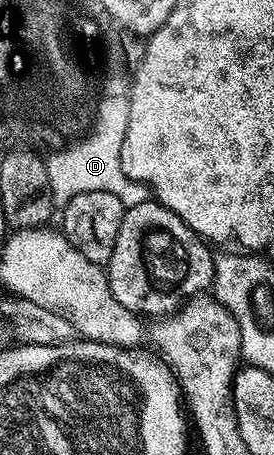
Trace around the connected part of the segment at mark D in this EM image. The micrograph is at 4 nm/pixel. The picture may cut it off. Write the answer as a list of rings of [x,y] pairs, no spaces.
[[[113,98],[113,104],[103,106],[101,126],[91,136],[91,140],[69,150],[69,154],[63,154],[63,166],[47,167],[49,187],[56,207],[63,208],[72,197],[79,196],[82,192],[111,192],[126,208],[139,204],[148,197],[148,187],[134,184],[132,181],[127,182],[117,164],[117,148],[123,136],[125,118],[127,118],[127,110],[121,110],[121,98]]]

